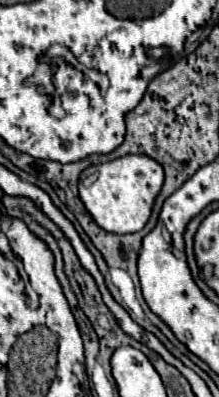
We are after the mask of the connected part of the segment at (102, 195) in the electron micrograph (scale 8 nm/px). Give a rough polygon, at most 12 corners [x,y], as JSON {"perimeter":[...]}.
{"perimeter":[[129,154],[79,176],[79,198],[111,234],[139,232],[163,168]]}

